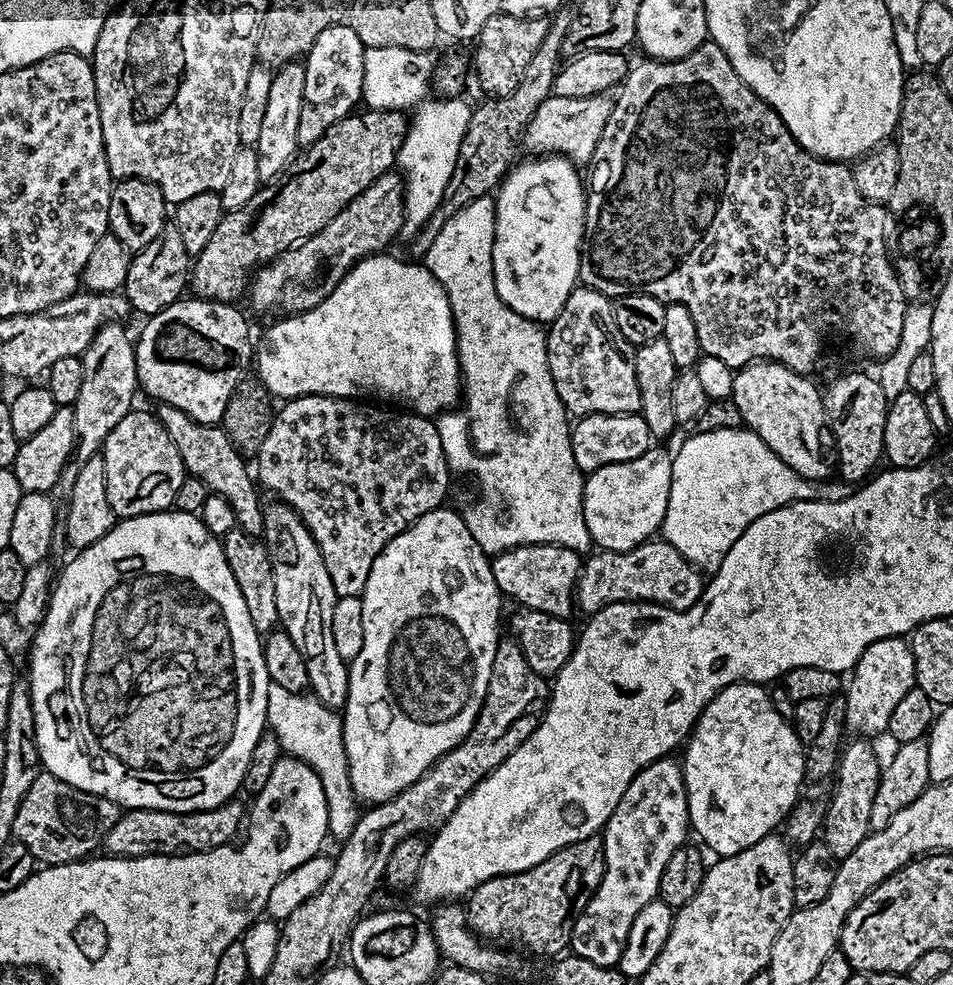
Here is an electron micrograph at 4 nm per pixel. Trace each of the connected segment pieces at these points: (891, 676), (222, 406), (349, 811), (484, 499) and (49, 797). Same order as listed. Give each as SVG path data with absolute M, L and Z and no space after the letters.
M899 636L882 638L874 642L858 658L852 681L847 681L846 699L848 709L844 719L847 731L860 738L873 738L881 732L887 733L890 714L894 714L894 706L906 698L910 689L916 687L916 671L914 670L914 654L912 645L907 639Z
M181 298L175 300L169 308L163 308L161 312L156 312L154 315L147 317L143 322L144 329L140 332L140 340L135 341L136 346L136 383L148 396L153 396L156 402L160 404L169 404L170 406L178 406L178 410L182 410L186 414L190 414L190 418L194 418L203 424L219 425L223 418L223 411L226 410L227 402L230 401L231 395L234 394L235 388L238 386L241 379L246 376L250 365L254 360L254 340L248 337L248 324L244 321L244 316L239 312L235 303L217 303L209 298Z
M269 683L266 714L268 715L267 727L279 740L281 749L304 764L310 764L318 774L322 782L322 790L326 794L329 837L348 837L360 821L362 808L350 782L350 770L344 745L344 721L341 713L337 709L327 708L321 700L311 694L282 690L282 686Z
M491 195L474 198L451 213L437 240L422 256L428 271L448 295L456 321L454 335L462 373L462 403L455 410L443 413L436 420L436 429L442 438L449 469L457 468L476 479L480 493L473 504L462 508L462 515L481 550L495 554L523 544L561 544L584 554L594 543L583 517L586 476L574 462L570 416L564 411L558 390L554 390L545 329L537 321L519 316L498 298L492 273L495 233L495 199Z
M41 771L40 776L34 778L34 786L30 786L26 798L22 798L22 806L18 806L12 834L41 865L69 864L91 857L103 845L106 834L121 814L120 805L110 802L110 798L78 790L62 782L62 778Z

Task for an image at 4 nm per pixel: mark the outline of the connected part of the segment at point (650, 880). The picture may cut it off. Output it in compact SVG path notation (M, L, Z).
M665 758L655 760L632 779L626 786L626 794L614 806L614 814L604 824L602 839L604 842L604 873L602 882L592 892L590 902L582 910L582 914L574 922L571 951L575 955L586 958L586 962L594 962L594 966L617 967L620 955L626 946L626 934L630 934L630 926L634 926L634 918L638 918L638 910L660 895L660 879L662 870L666 870L666 862L670 862L670 854L676 848L685 847L687 836L690 836L688 823L688 795L684 785L684 769L679 759Z

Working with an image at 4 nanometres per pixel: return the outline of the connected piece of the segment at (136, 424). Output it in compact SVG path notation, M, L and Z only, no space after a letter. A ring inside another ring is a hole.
M151 411L128 412L126 418L122 418L122 422L114 426L114 430L110 430L102 449L102 455L106 466L106 498L110 498L110 506L117 518L145 516L151 512L171 509L175 505L178 486L182 486L186 475L184 463L174 442L170 442L170 434L166 434L166 430Z

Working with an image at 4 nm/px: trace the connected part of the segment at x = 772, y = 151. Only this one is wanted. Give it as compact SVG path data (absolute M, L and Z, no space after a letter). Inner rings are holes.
M705 42L698 50L694 50L690 54L686 54L686 58L681 60L654 60L651 58L641 59L641 64L633 63L628 69L627 76L624 77L619 85L618 91L614 96L612 105L612 113L606 122L606 126L602 130L602 138L598 138L596 148L592 151L590 167L592 167L592 177L587 177L586 184L591 191L586 196L586 211L584 213L584 230L586 233L586 247L582 252L582 280L585 285L594 290L598 290L603 296L609 298L619 298L621 296L633 297L637 296L653 296L655 300L660 300L666 306L669 304L684 304L686 310L690 310L690 318L694 318L694 326L698 326L698 348L701 353L704 352L708 356L713 356L720 364L725 364L731 370L739 370L762 360L771 360L779 362L787 366L790 370L801 374L812 374L816 368L816 363L820 360L820 355L827 348L853 348L856 352L865 352L868 356L878 356L877 358L885 358L893 355L894 350L898 347L898 342L902 338L903 319L906 318L906 312L910 307L909 301L906 299L900 279L896 277L896 270L892 266L892 262L888 257L888 250L885 244L886 225L889 223L890 216L886 211L885 205L880 202L867 200L866 197L858 190L858 186L852 177L852 168L847 163L839 160L822 160L818 156L810 155L801 144L799 144L790 134L790 130L782 122L782 118L777 114L770 105L762 98L758 98L758 94L754 94L754 90L750 90L750 86L746 86L746 82L742 82L742 78L738 78L738 74L734 70L734 66L730 66L730 58L726 58L726 54L711 42Z

